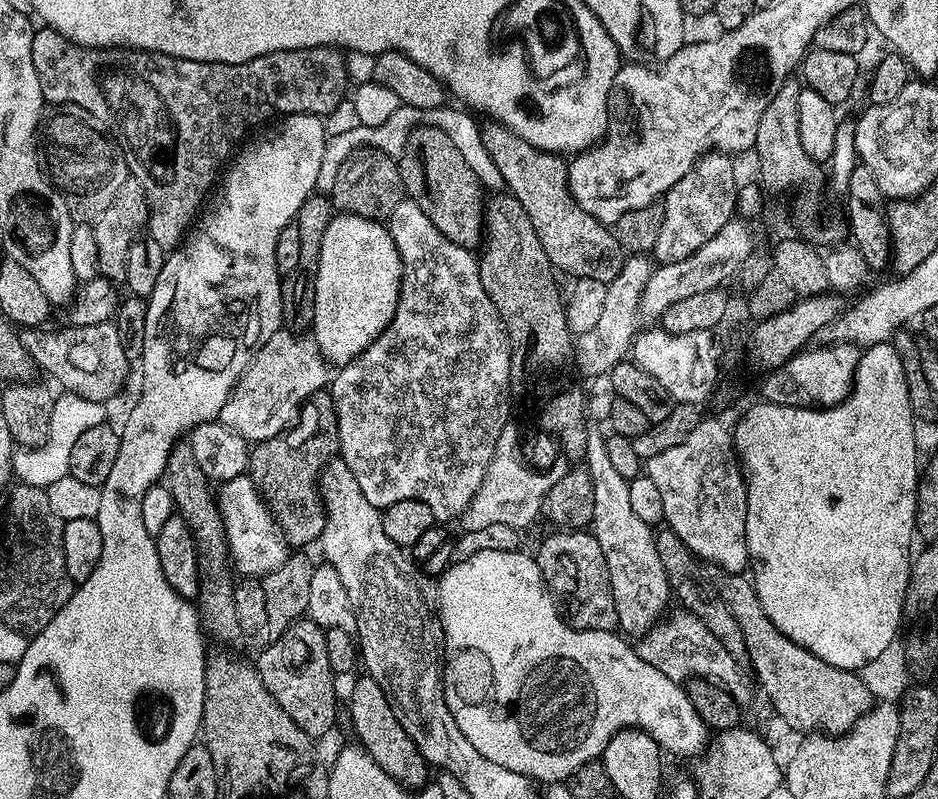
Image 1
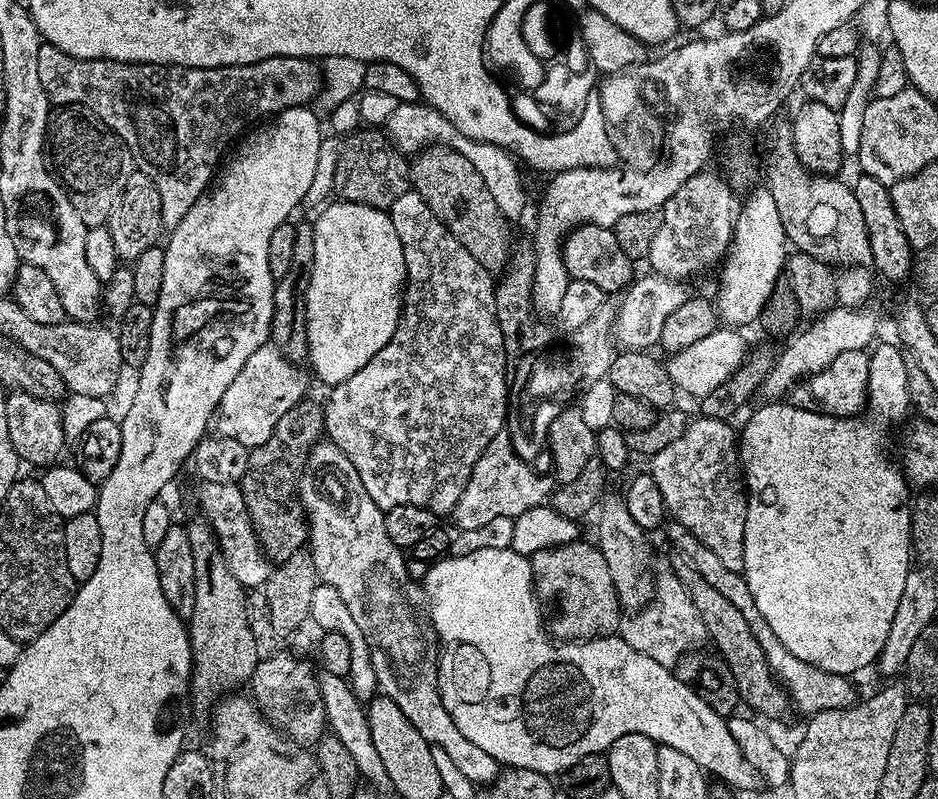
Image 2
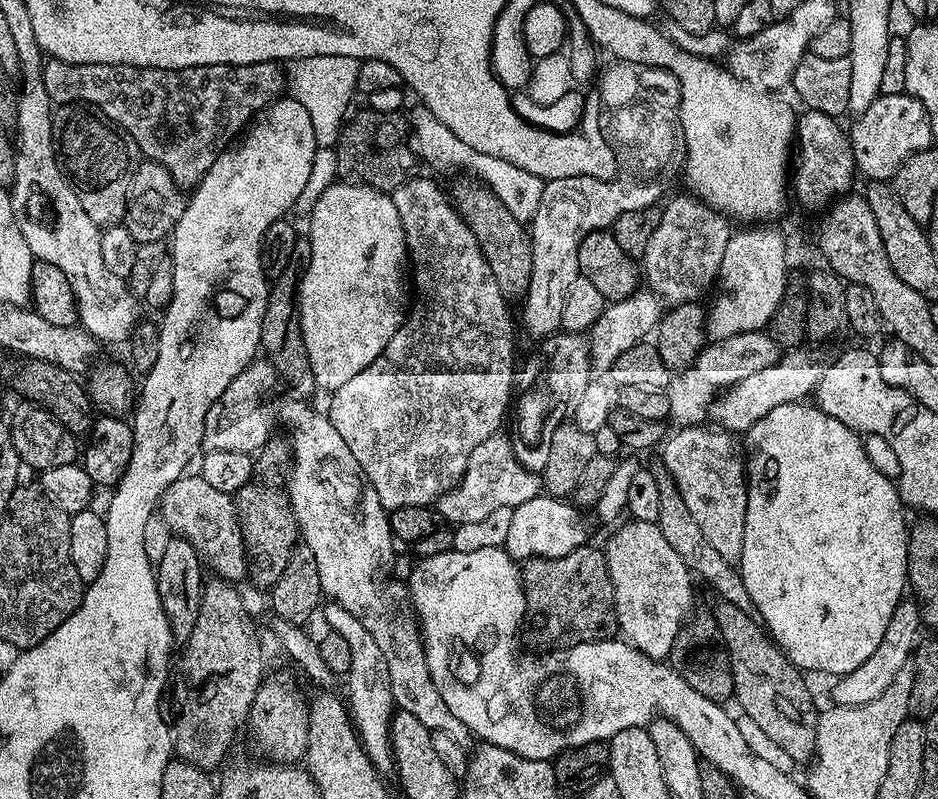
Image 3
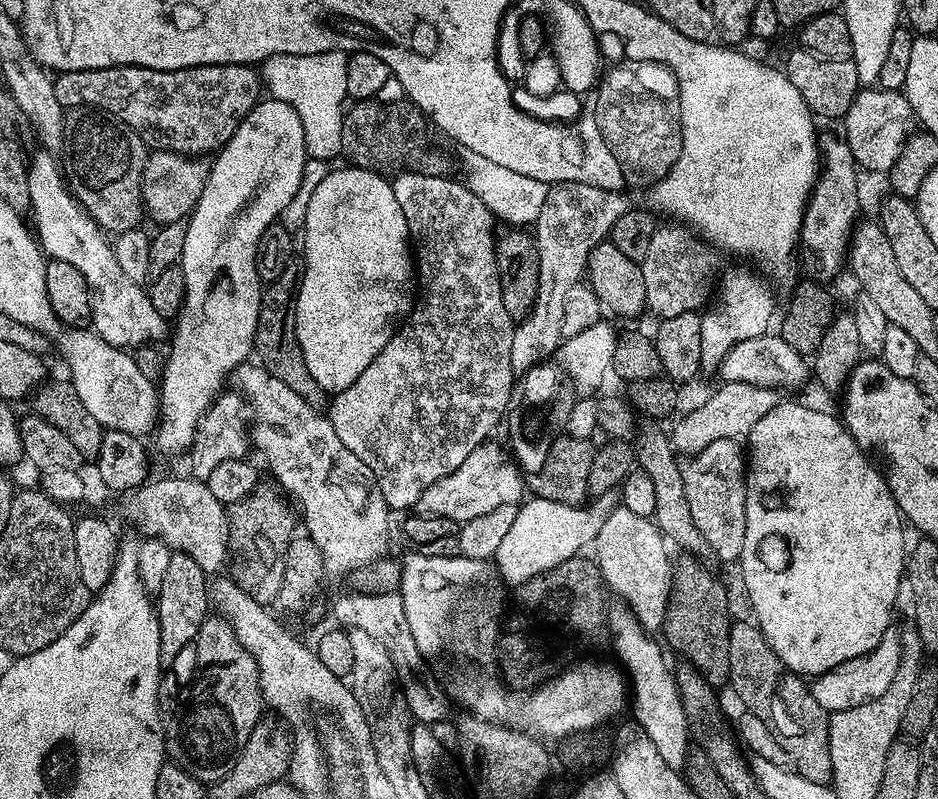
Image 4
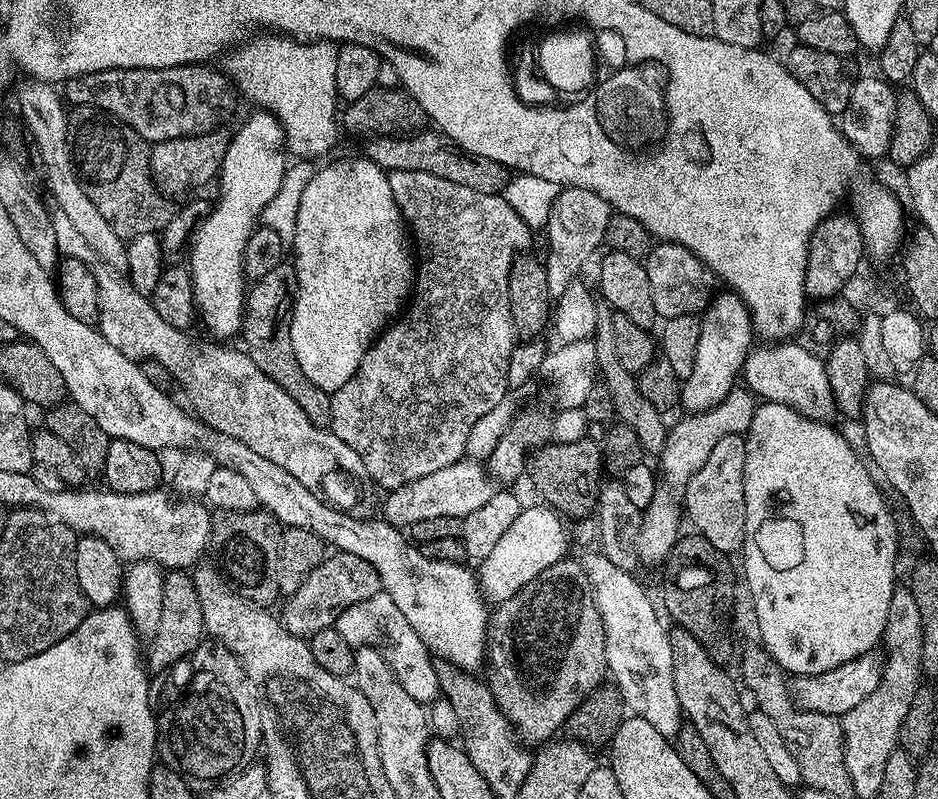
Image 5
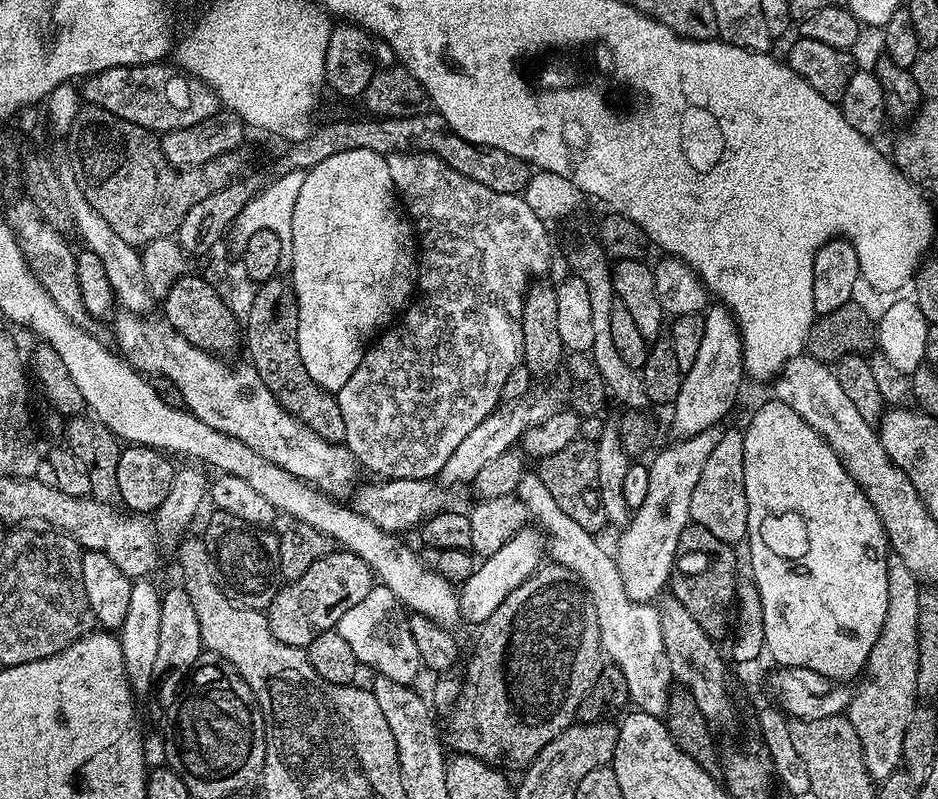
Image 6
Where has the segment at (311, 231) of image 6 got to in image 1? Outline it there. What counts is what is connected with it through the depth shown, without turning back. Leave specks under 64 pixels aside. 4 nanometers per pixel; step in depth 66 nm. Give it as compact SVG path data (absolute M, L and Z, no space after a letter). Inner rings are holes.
M333 215L322 237L322 258L318 258L314 286L314 318L311 339L332 366L343 366L358 358L390 326L400 297L400 276L404 272L398 246L381 221Z

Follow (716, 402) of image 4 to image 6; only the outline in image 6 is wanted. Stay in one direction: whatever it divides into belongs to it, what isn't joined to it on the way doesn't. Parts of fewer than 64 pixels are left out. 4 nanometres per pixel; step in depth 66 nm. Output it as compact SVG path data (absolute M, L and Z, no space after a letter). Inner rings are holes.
M715 426L693 436L673 439L673 444L666 445L650 460L650 487L646 498L642 506L631 513L628 525L619 533L620 541L614 547L618 574L622 574L626 594L630 594L632 600L652 602L665 591L676 566L678 538L682 538L682 530L686 530L692 518L690 498L694 486L698 486L702 469L706 467L714 446L718 446L721 435L721 429Z

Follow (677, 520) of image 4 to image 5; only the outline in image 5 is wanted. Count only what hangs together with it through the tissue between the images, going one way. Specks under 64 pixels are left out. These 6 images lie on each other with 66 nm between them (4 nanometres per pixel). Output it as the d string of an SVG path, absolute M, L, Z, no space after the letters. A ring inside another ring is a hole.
M607 302L597 303L598 326L594 343L596 346L596 365L602 382L607 390L610 390L610 397L614 404L615 415L619 423L630 426L634 434L638 434L638 442L644 447L645 453L659 454L663 450L664 443L668 437L669 425L664 424L661 409L650 406L646 398L642 398L642 390L636 388L636 376L622 367L622 362L618 362L618 353L614 347L614 322L612 321L614 309Z

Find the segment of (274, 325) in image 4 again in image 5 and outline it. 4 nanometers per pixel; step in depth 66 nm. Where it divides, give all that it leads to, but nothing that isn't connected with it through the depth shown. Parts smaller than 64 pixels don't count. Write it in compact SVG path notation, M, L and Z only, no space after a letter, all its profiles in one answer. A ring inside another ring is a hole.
M285 262L274 266L270 274L265 274L261 280L255 281L247 289L246 303L244 305L244 326L242 337L244 336L243 347L248 353L248 357L302 410L313 422L321 426L329 423L332 415L332 398L329 393L324 392L306 374L302 374L302 366L298 366L298 358L294 355L294 342L290 342L290 326L292 325L292 305L296 299L296 287L298 278L296 277L295 267L291 263Z

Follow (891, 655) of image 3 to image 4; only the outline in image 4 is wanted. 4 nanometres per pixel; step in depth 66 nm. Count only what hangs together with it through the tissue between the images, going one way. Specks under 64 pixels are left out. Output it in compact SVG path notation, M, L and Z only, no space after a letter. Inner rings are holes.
M889 626L886 634L882 634L882 642L878 642L874 650L858 658L850 658L850 662L842 662L834 666L834 670L823 672L820 676L815 677L810 687L818 706L822 706L825 712L831 714L857 708L878 698L878 694L885 692L890 687L890 682L894 682L894 674L898 674L898 666L902 662L903 645L904 637L901 629Z

